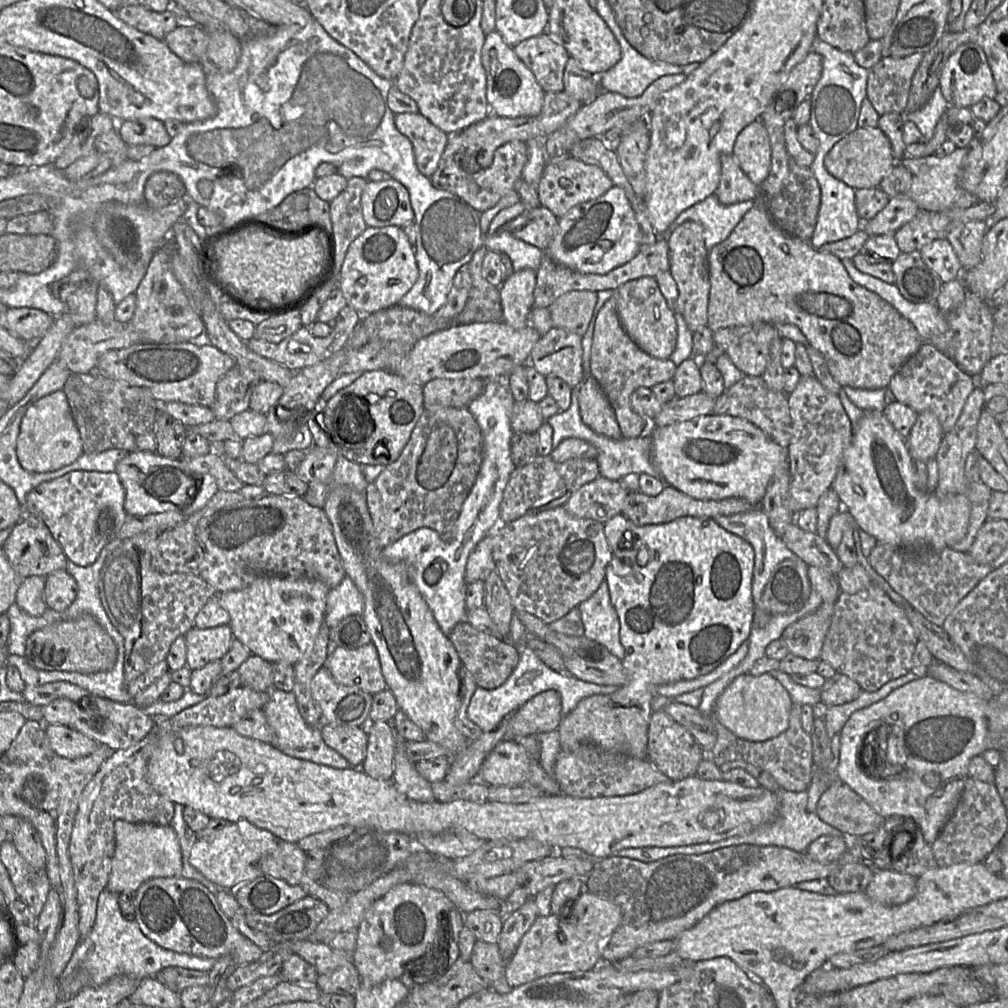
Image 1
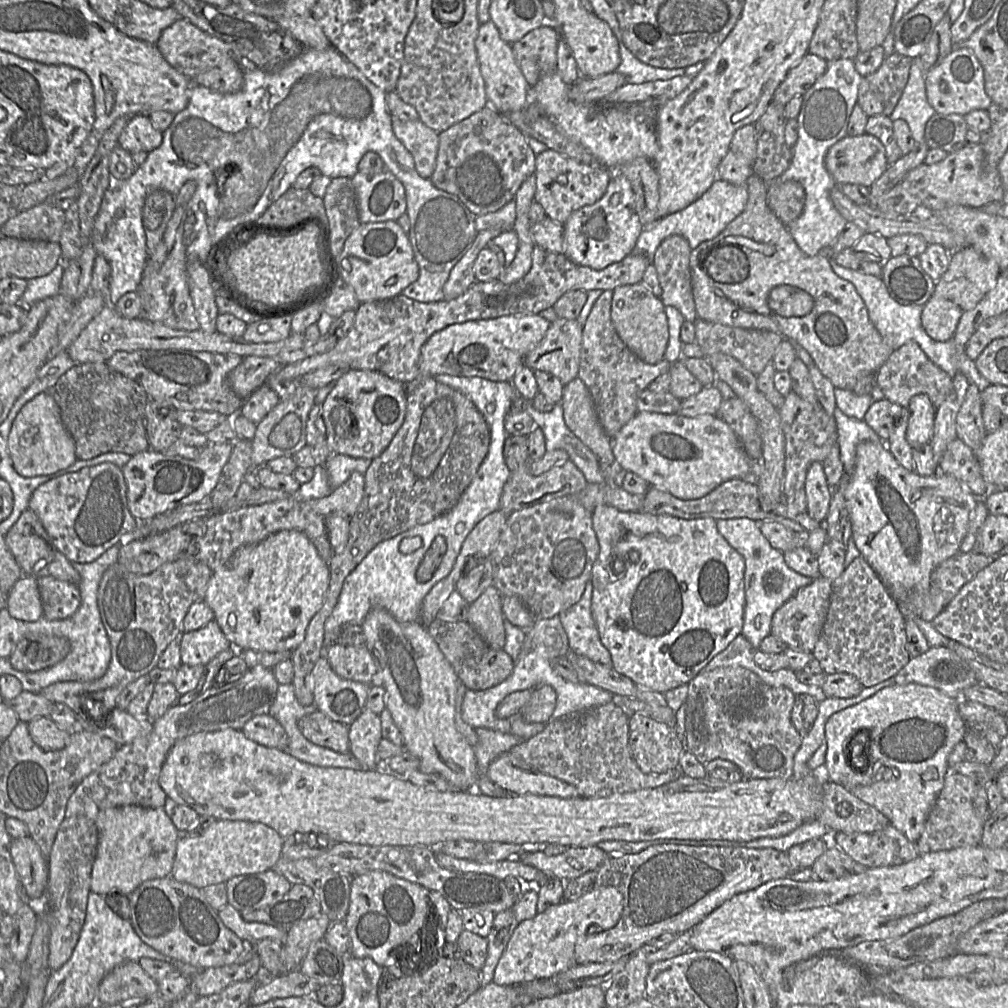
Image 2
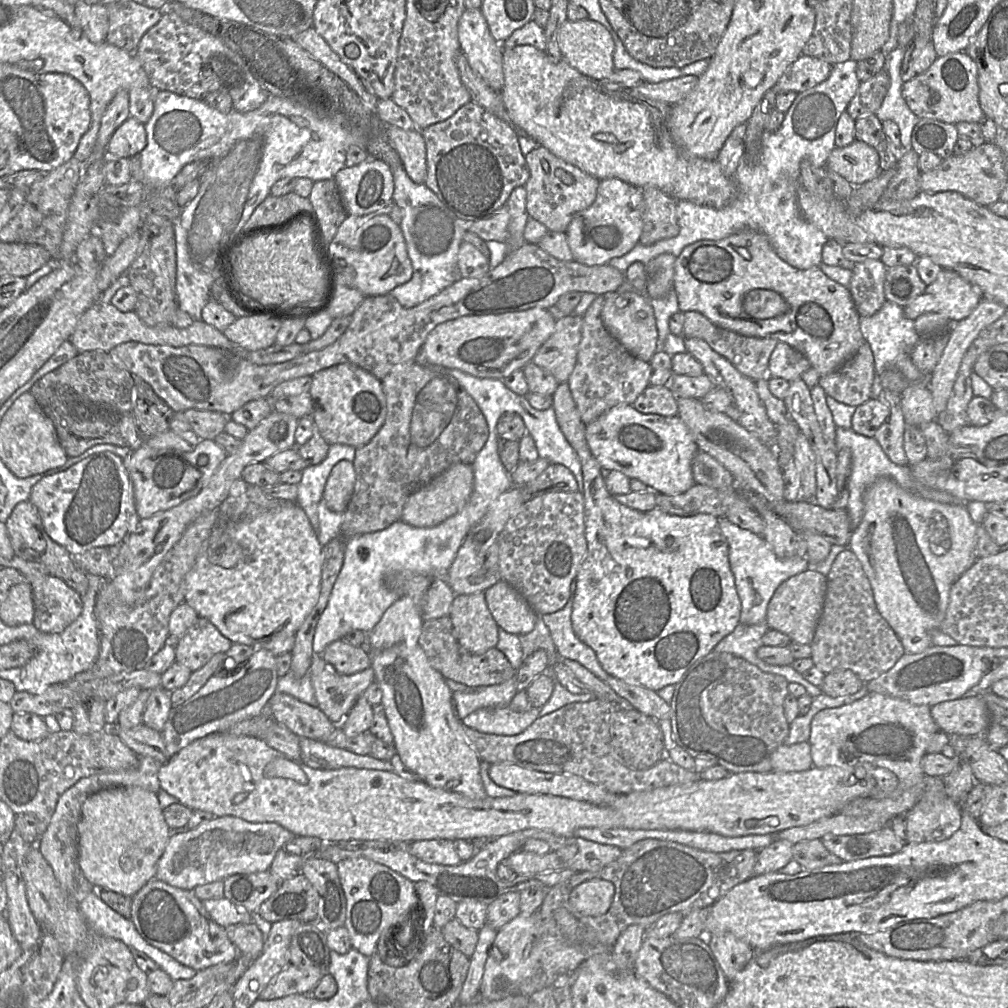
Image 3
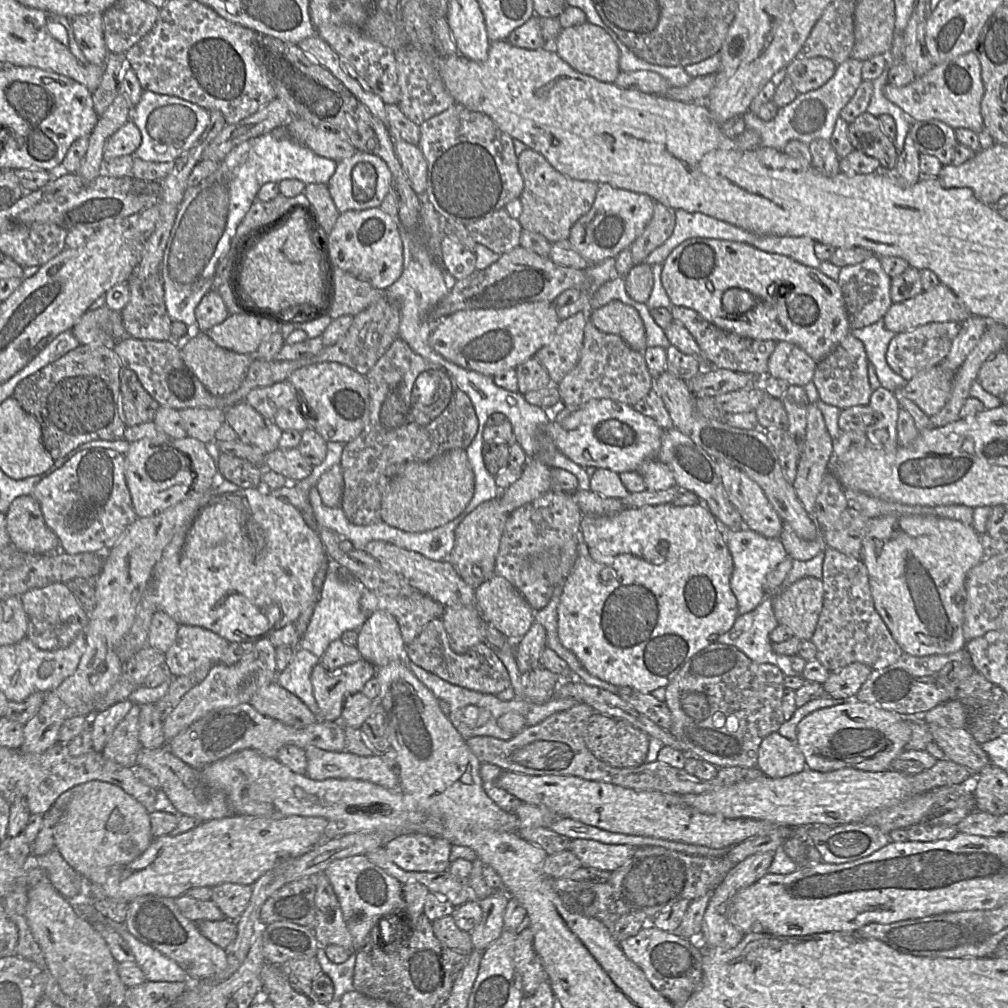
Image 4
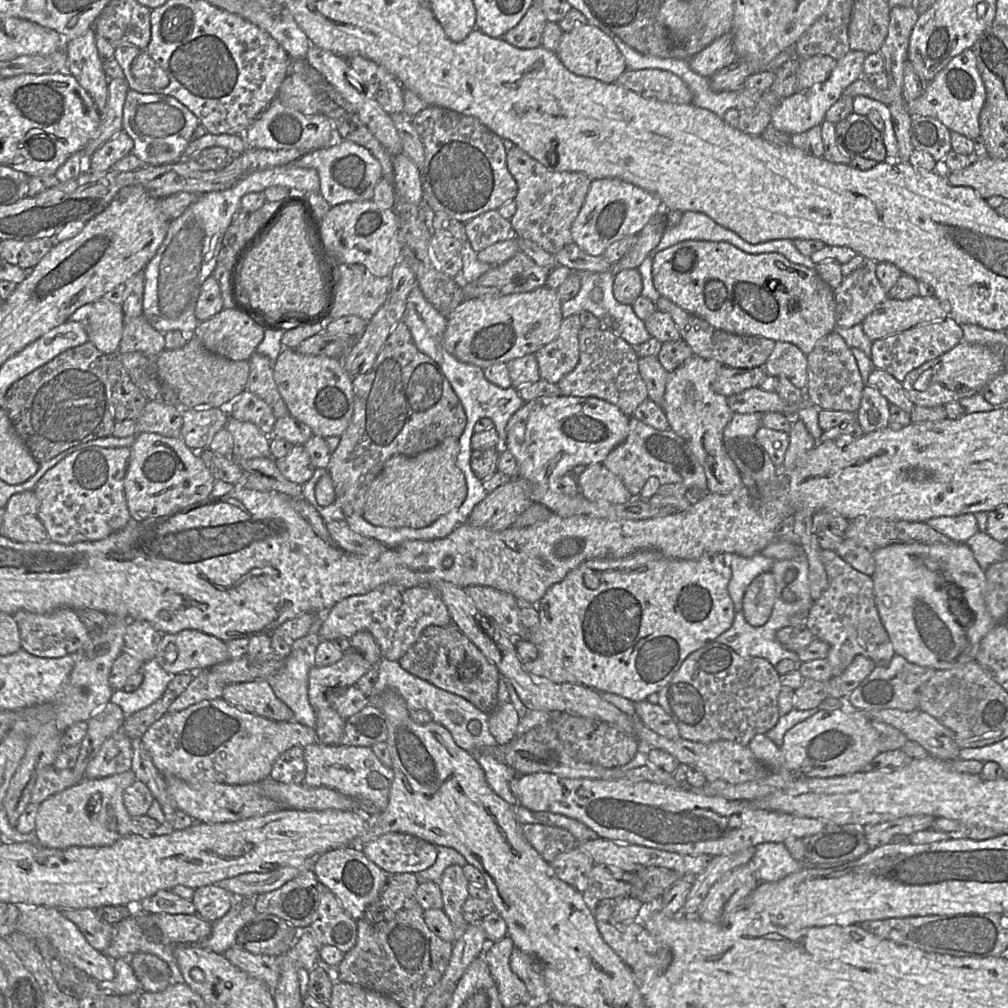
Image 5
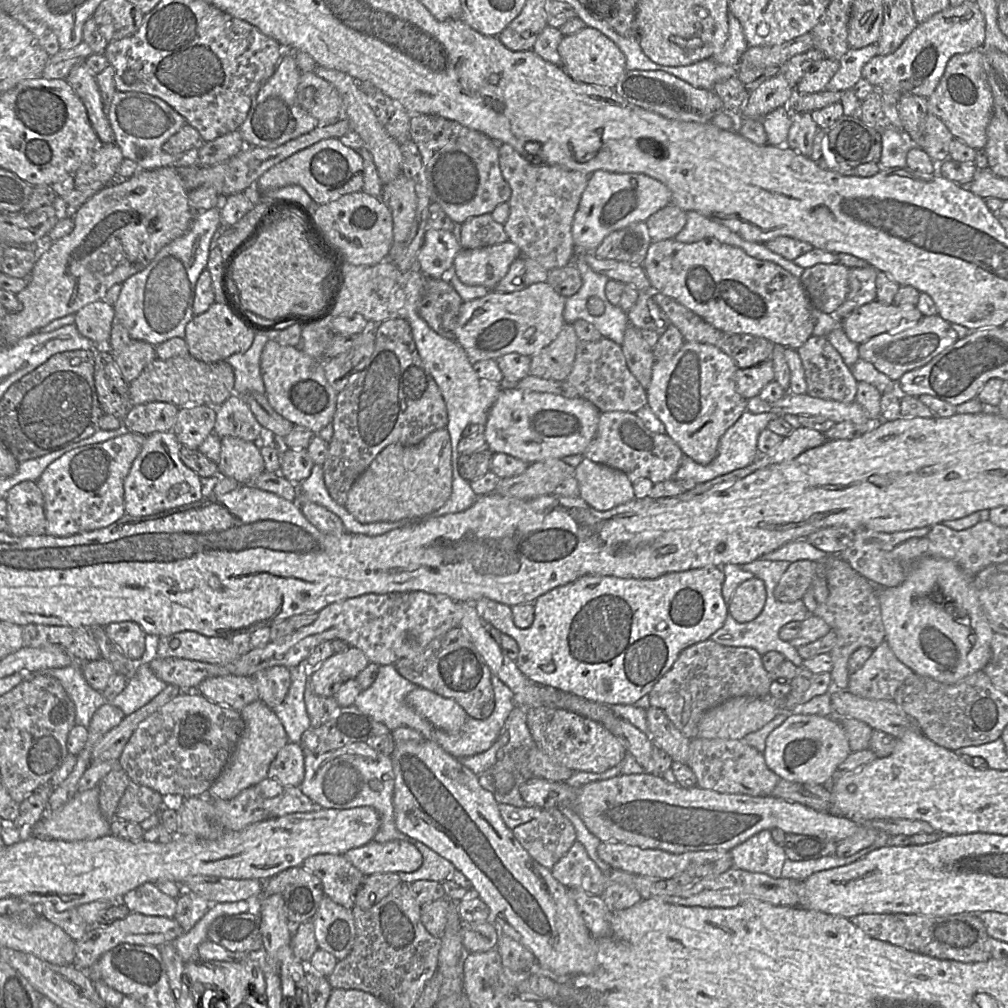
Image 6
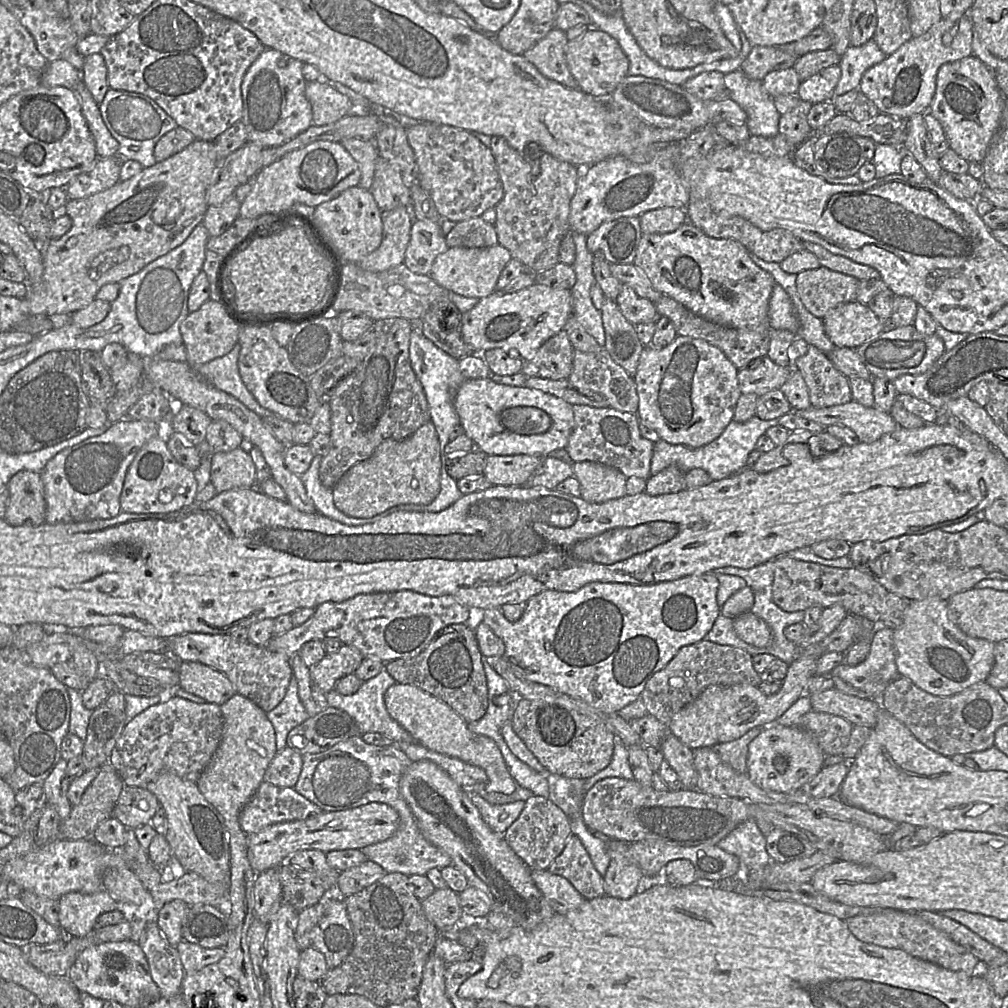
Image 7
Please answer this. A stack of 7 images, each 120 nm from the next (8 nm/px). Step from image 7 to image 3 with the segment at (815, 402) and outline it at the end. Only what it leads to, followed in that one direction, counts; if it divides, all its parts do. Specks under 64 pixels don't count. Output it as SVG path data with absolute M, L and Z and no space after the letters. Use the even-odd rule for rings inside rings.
M865 341L859 347L857 353L838 370L828 375L821 376L818 385L823 388L827 396L834 398L840 403L857 407L872 398L871 391L874 377L874 356L869 343Z

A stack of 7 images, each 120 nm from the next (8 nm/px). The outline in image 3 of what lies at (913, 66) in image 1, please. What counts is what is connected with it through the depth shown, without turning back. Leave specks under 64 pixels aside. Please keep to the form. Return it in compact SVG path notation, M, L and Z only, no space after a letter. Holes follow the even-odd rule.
M885 69L874 77L861 82L846 112L854 119L875 114L881 107L890 86L890 78Z

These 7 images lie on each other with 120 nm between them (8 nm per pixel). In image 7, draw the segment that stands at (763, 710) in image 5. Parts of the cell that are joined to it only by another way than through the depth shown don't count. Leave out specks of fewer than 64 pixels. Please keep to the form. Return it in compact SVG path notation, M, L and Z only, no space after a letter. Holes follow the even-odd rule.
M703 639L680 648L673 659L648 680L640 698L648 714L668 726L673 716L708 686L750 684L758 687L761 682L760 674L753 667L752 655L747 651Z

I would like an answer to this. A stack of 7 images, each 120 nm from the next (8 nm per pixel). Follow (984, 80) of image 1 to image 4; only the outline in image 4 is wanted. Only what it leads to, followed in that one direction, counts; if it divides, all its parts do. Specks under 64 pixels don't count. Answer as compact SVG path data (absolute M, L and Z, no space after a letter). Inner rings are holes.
M973 51L945 63L934 65L929 72L904 86L886 84L884 96L897 105L912 121L936 119L953 129L967 128L979 133L984 125L981 116L981 102L984 86L981 79L981 65Z

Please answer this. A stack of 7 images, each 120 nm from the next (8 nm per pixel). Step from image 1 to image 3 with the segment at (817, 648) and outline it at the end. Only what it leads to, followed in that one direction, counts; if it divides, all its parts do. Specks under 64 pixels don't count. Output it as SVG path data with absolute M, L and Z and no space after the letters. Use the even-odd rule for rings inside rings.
M806 570L782 582L768 604L766 623L769 629L786 634L793 643L810 645L824 608L826 588L826 576L813 570Z

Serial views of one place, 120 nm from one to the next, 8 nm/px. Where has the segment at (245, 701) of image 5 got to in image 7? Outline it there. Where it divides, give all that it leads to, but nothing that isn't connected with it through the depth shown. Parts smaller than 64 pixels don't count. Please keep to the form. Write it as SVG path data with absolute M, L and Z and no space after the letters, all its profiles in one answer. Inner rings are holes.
M180 661L178 687L218 705L236 694L233 684L223 673L192 661Z

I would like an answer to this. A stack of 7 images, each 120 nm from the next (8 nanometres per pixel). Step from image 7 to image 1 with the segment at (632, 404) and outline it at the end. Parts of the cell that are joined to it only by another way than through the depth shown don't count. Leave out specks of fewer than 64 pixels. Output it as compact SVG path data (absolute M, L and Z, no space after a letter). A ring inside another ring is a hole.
M617 292L610 297L597 314L592 338L590 376L593 377L609 400L622 438L631 439L644 435L650 428L649 420L635 413L630 396L641 387L652 388L672 380L677 366L670 359L653 358L644 352L626 333L617 314Z

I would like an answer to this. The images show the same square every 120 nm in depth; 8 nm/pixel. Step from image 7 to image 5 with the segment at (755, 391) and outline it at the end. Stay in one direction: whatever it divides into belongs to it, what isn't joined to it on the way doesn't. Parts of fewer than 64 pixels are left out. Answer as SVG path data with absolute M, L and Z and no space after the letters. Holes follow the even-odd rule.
M722 366L713 380L712 390L724 397L742 393L745 390L759 387L768 376L765 367L736 369Z

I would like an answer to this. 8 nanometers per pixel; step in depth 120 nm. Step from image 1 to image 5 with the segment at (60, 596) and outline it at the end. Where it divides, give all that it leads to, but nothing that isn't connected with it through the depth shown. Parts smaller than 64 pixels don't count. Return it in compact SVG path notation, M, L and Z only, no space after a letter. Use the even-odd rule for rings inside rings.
M59 608L47 614L19 610L13 617L19 627L21 648L36 657L61 658L76 654L90 639L90 633L77 612L70 608Z

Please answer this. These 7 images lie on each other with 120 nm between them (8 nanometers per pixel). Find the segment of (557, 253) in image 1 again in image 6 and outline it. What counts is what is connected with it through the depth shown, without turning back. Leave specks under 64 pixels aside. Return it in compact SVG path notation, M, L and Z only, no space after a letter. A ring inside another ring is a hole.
M603 170L591 173L572 221L575 250L593 252L608 234L633 223L645 222L652 214L669 205L671 200L670 189L647 175Z

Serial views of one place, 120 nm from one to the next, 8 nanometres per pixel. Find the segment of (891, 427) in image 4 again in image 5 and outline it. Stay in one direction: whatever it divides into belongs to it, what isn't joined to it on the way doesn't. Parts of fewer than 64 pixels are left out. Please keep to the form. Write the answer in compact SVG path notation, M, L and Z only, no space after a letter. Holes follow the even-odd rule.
M867 384L864 386L856 419L865 434L885 429L890 425L889 407L889 401L876 387Z

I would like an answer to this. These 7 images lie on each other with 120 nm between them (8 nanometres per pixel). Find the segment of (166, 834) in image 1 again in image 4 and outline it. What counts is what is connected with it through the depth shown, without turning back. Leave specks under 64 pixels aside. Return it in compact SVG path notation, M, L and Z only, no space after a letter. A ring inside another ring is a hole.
M90 781L64 792L53 805L61 811L54 832L55 849L92 884L103 884L112 867L132 862L154 839L149 810L116 785Z

